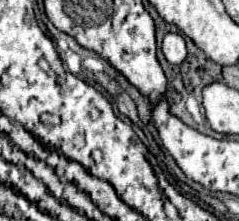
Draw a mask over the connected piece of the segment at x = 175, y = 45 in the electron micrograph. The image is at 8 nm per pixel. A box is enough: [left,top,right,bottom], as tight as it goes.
[162,32,188,64]

